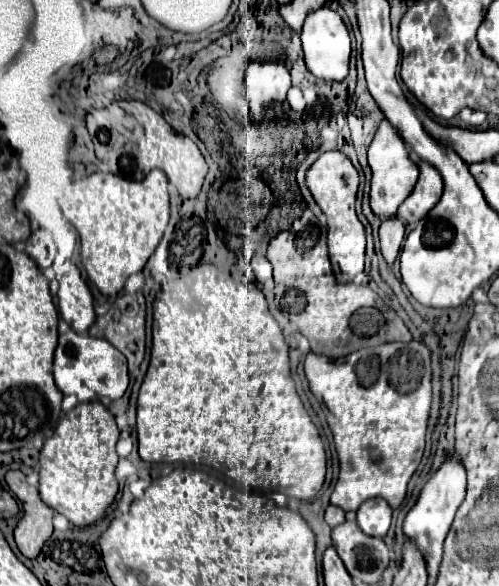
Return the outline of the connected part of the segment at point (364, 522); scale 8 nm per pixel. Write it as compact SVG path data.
M371 498L357 510L357 524L369 536L385 536L391 526L391 506L383 498Z

